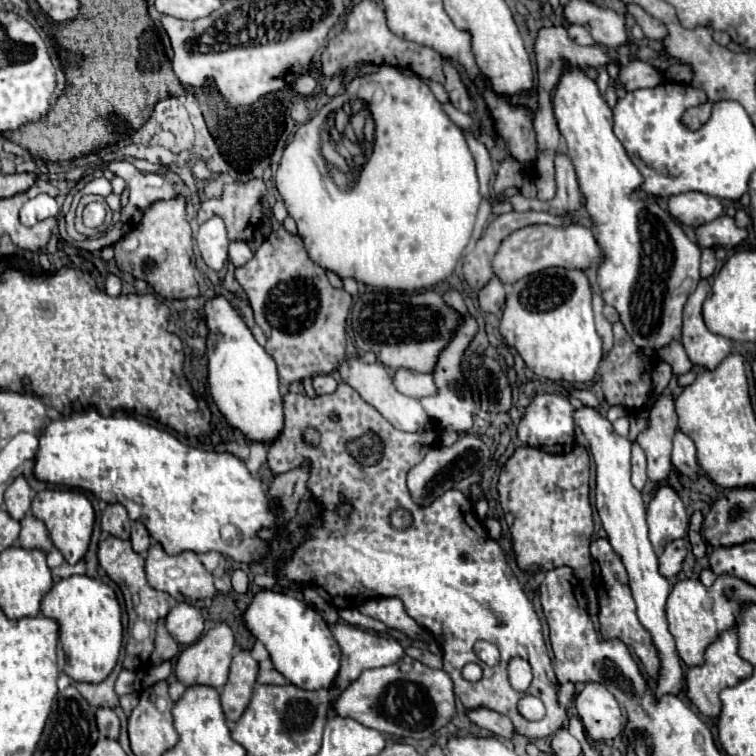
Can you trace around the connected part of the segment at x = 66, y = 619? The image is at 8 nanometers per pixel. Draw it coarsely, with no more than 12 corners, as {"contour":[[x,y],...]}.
{"contour":[[54,583],[40,609],[60,625],[66,675],[104,681],[122,647],[114,589]]}

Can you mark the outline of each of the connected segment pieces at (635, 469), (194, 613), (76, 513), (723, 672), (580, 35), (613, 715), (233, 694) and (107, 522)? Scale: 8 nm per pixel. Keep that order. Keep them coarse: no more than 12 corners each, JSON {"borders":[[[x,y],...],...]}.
{"borders":[[[632,443],[632,485],[642,491],[646,455]],[[178,603],[166,627],[180,645],[192,645],[204,631],[198,608]],[[44,489],[32,499],[70,565],[88,551],[94,509],[80,491]],[[736,631],[706,649],[686,673],[688,699],[706,717],[720,715],[720,691],[754,667],[738,655]],[[568,25],[568,35],[578,45],[594,45],[590,31]],[[586,683],[576,709],[594,741],[622,733],[622,711],[604,685]],[[250,651],[234,655],[222,709],[238,721],[250,703],[258,663]],[[108,505],[102,513],[102,529],[118,539],[130,537],[126,509]]]}

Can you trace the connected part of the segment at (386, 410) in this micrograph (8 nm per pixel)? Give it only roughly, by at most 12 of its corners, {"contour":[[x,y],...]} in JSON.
{"contour":[[382,363],[340,365],[344,383],[396,429],[430,423],[418,399],[398,393]]}

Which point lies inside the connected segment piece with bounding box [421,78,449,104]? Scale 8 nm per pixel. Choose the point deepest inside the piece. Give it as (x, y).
(440, 93)

